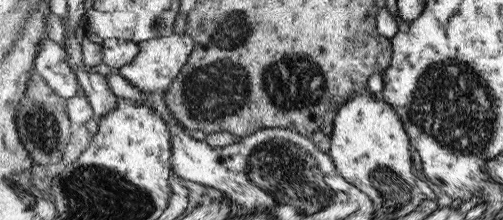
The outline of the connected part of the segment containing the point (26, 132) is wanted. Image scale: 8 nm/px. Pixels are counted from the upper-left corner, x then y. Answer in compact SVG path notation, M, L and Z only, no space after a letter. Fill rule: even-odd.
M36 71L30 79L30 89L21 104L22 109L18 111L18 128L21 131L22 142L26 144L30 155L40 164L60 163L66 155L72 137L69 100L58 95L46 78Z

